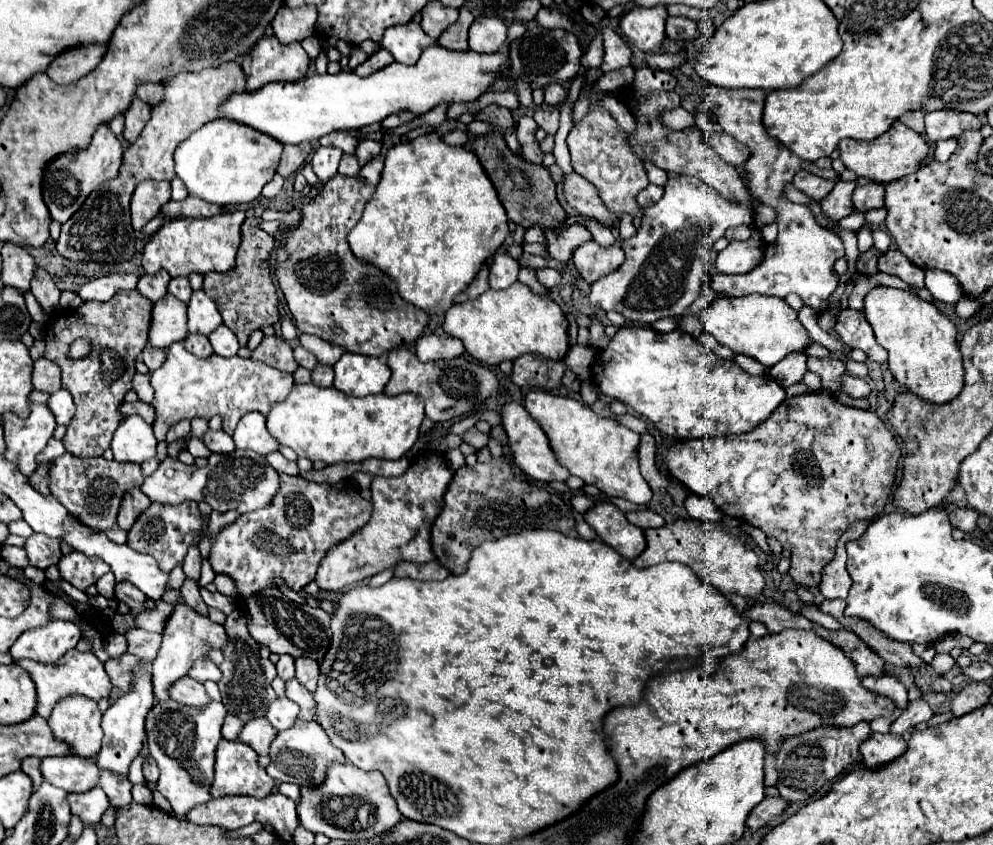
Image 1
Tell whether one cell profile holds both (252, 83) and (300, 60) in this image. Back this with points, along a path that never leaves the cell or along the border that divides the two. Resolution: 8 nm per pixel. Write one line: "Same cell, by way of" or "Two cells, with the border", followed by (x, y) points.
Same cell, by way of (290, 63)

